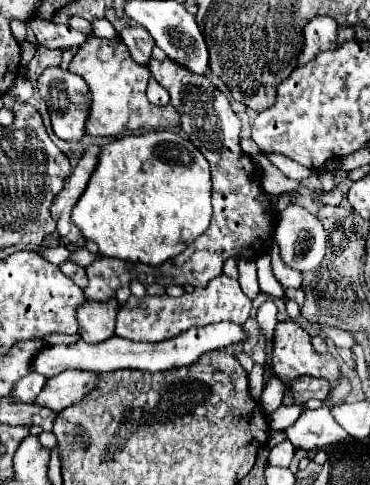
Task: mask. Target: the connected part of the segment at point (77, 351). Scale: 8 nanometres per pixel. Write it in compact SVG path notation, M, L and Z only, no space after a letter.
M217 322L217 324L207 324L203 328L189 328L189 332L183 332L181 336L175 336L173 340L165 342L129 342L125 338L113 336L101 344L87 344L79 340L73 346L49 346L43 348L35 360L33 360L33 370L43 374L45 378L57 376L65 370L85 370L85 372L113 372L113 370L149 370L149 372L159 372L159 370L169 370L169 368L179 368L179 366L189 366L193 364L199 356L211 350L225 350L231 344L239 344L247 340L247 332L243 326L233 324L233 322Z

